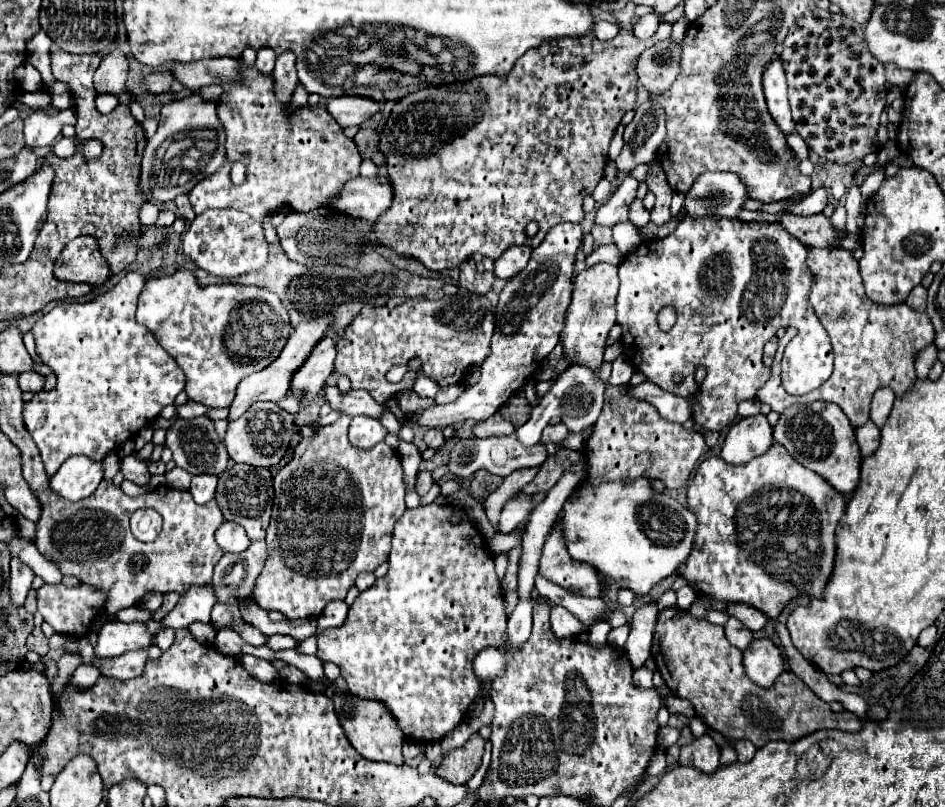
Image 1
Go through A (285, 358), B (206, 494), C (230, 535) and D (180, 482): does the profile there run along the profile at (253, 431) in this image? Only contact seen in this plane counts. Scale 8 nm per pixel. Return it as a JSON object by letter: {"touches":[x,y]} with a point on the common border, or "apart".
{"A":{"touches":[249,407]},"B":"apart","C":"apart","D":"apart"}

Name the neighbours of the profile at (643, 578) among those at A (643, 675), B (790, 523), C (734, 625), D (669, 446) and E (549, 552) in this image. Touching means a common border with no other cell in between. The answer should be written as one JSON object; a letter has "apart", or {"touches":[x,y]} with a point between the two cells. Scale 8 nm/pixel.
{"A":"apart","B":{"touches":[692,538]},"C":"apart","D":{"touches":[617,480]},"E":{"touches":[579,560]}}

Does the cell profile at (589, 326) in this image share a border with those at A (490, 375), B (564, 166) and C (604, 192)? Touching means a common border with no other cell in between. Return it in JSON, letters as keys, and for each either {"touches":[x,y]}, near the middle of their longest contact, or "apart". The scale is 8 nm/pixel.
{"A":{"touches":[567,308]},"B":"apart","C":"apart"}

